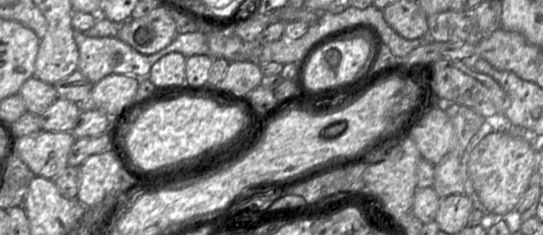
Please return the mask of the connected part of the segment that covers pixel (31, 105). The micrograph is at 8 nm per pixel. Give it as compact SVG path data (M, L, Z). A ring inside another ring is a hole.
M35 76L30 77L23 83L18 94L22 98L27 111L38 116L44 113L58 98L54 85Z

